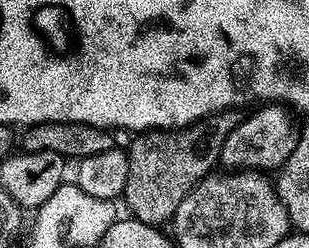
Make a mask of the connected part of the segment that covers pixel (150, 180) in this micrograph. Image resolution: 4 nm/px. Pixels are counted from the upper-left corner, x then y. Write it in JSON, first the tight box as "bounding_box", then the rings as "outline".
{"bounding_box":[124,111,244,225],"outline":[[[241,111],[215,112],[183,128],[155,128],[137,133],[128,145],[130,161],[124,201],[130,207],[129,215],[145,224],[169,225],[180,202],[219,167],[224,141],[244,118],[238,112]]]}

